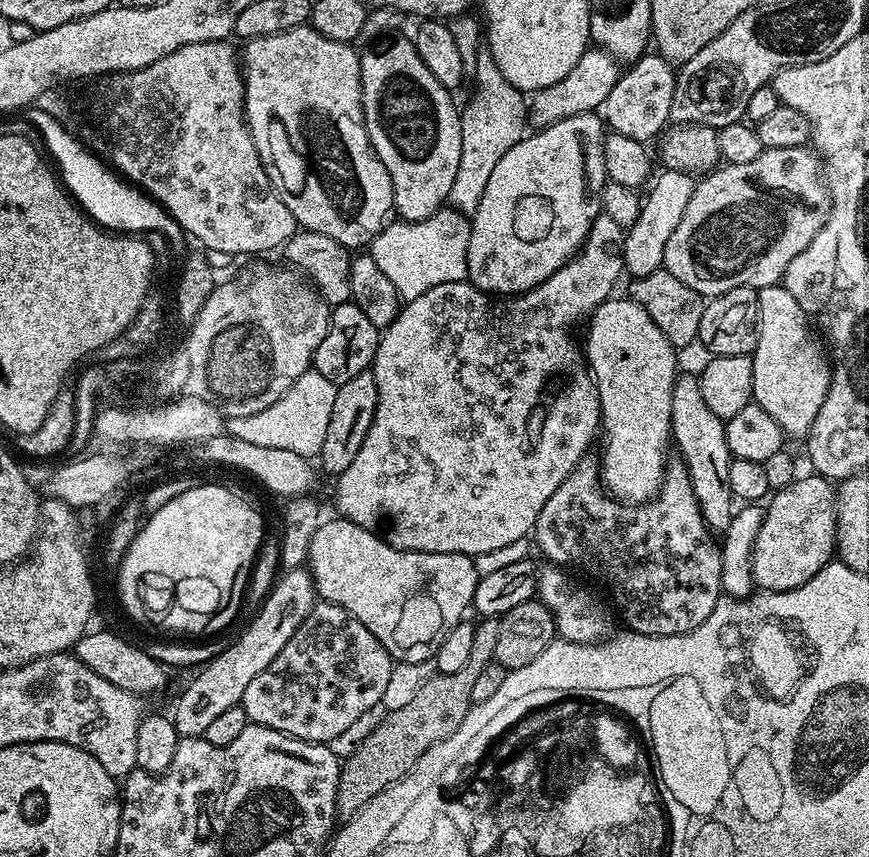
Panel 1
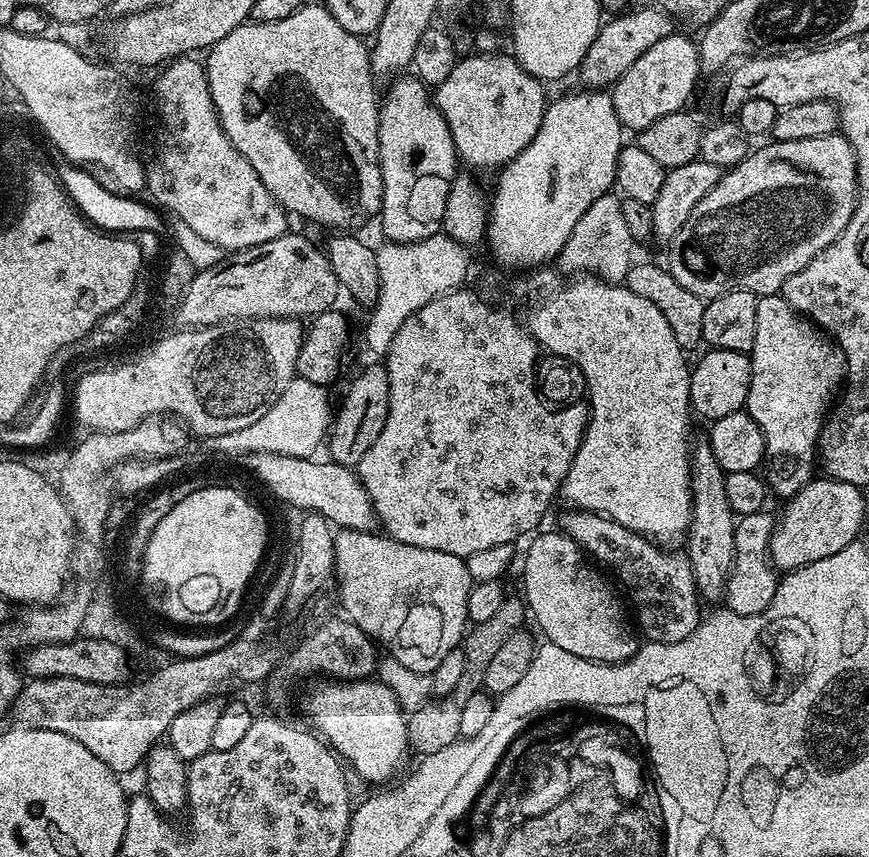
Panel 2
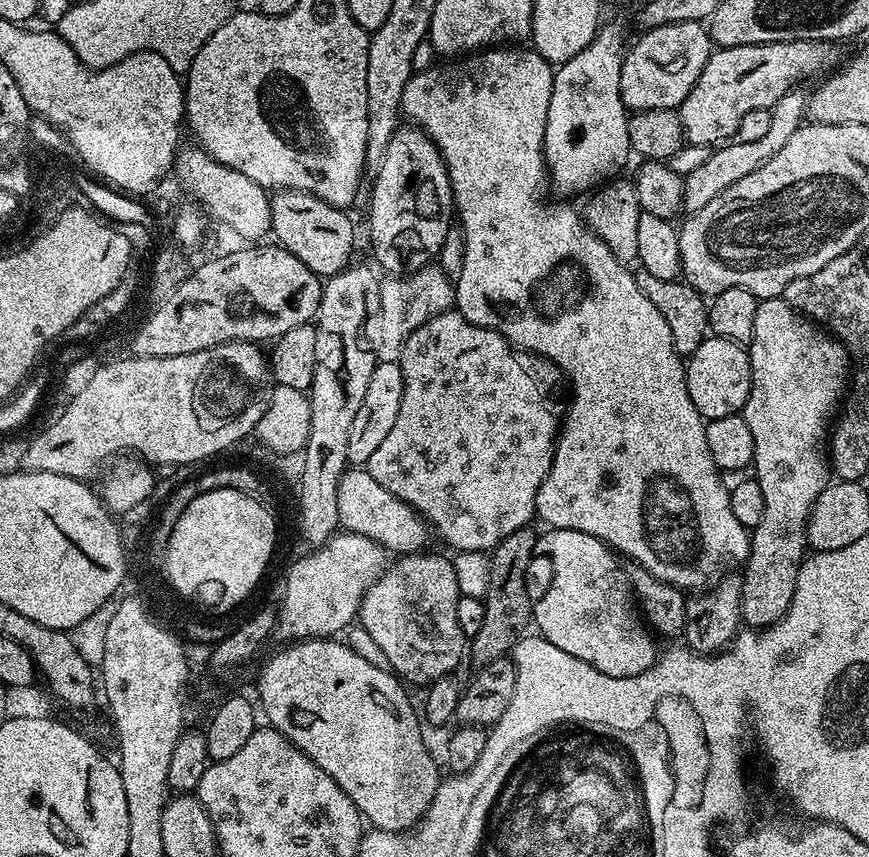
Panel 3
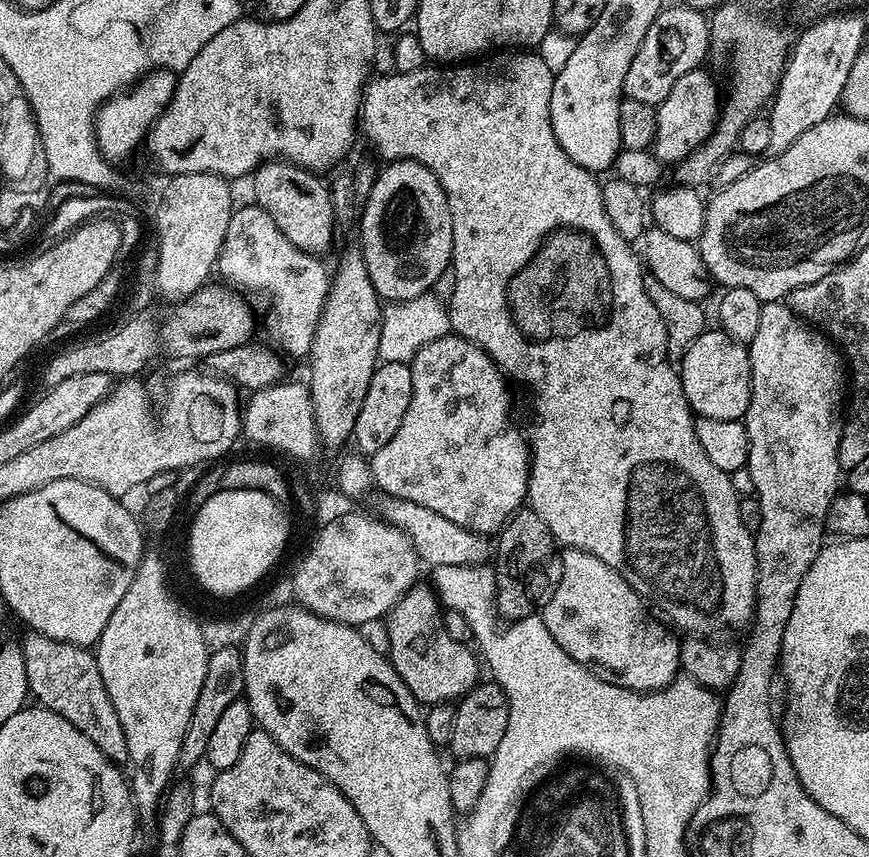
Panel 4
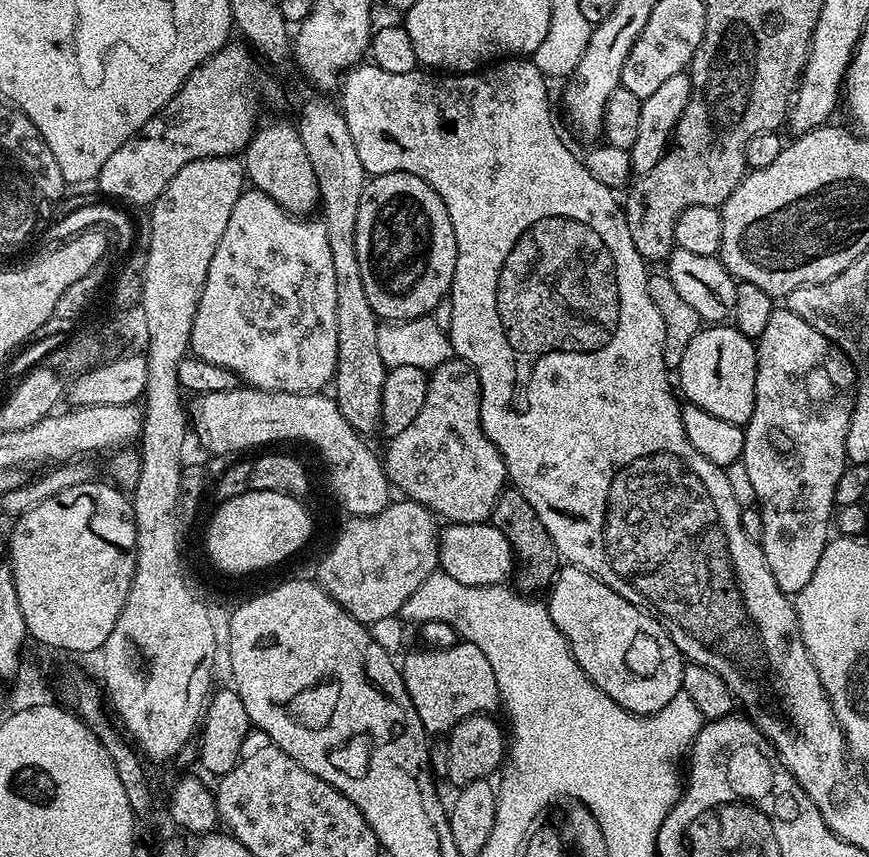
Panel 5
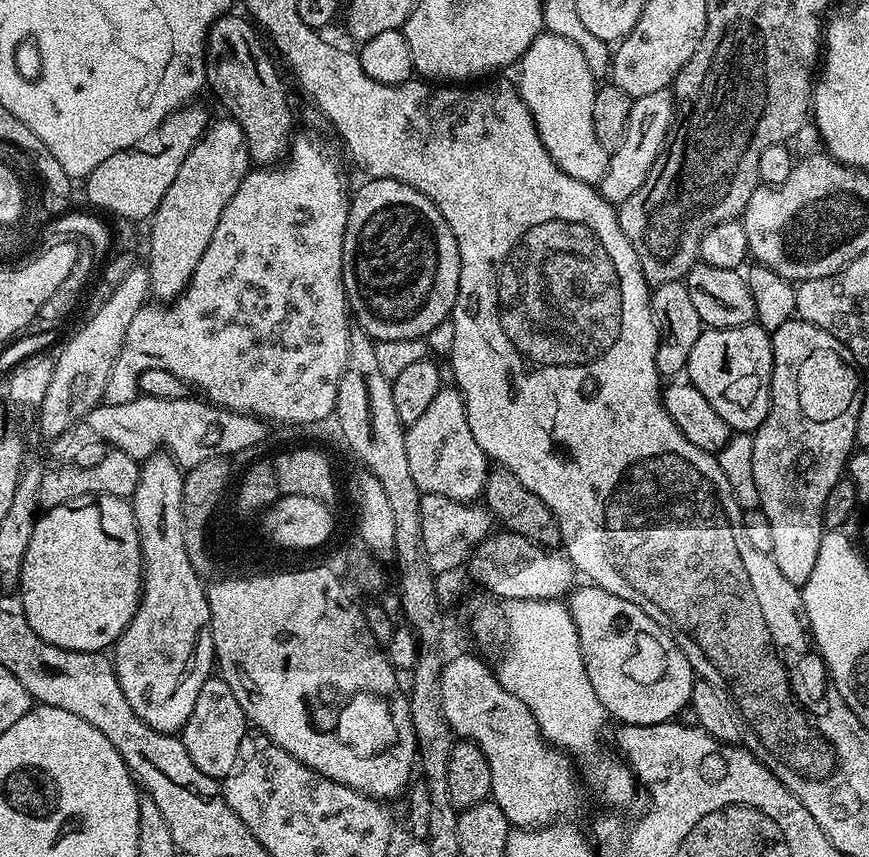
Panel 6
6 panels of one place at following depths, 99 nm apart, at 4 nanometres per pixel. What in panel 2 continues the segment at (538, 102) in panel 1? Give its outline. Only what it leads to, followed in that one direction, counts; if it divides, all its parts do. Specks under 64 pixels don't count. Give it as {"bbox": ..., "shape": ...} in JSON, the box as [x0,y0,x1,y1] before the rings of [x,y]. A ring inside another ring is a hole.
{"bbox":[578,6,677,90],"shape":[[[659,6],[653,8],[636,8],[633,12],[625,11],[623,14],[616,14],[609,24],[604,24],[601,28],[595,29],[590,50],[586,50],[586,58],[582,58],[578,69],[578,77],[585,89],[604,90],[616,83],[654,46],[654,42],[662,42],[662,38],[673,35],[677,31],[677,21],[669,12],[664,11]]]}

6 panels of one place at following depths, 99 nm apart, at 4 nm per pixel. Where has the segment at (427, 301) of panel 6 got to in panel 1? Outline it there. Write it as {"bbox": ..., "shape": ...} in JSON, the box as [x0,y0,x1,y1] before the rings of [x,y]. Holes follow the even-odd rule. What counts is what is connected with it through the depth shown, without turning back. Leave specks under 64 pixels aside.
{"bbox":[360,35,462,220],"shape":[[[407,35],[388,36],[360,52],[360,85],[366,134],[376,157],[382,166],[386,166],[386,174],[390,174],[395,215],[402,220],[430,218],[430,214],[449,203],[451,186],[462,157],[461,109],[452,101],[453,93],[430,74],[426,62],[418,58],[418,50]]]}

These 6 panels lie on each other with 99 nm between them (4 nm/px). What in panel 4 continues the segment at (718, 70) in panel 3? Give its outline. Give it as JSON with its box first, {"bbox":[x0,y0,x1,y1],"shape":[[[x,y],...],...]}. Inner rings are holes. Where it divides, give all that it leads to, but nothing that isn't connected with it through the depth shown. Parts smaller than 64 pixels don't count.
{"bbox":[651,67,722,166],"shape":[[[698,67],[690,70],[690,74],[682,74],[664,101],[655,105],[656,136],[652,140],[651,155],[664,166],[679,164],[688,157],[688,153],[700,147],[711,136],[720,118],[721,103],[722,92],[711,71]]]}

